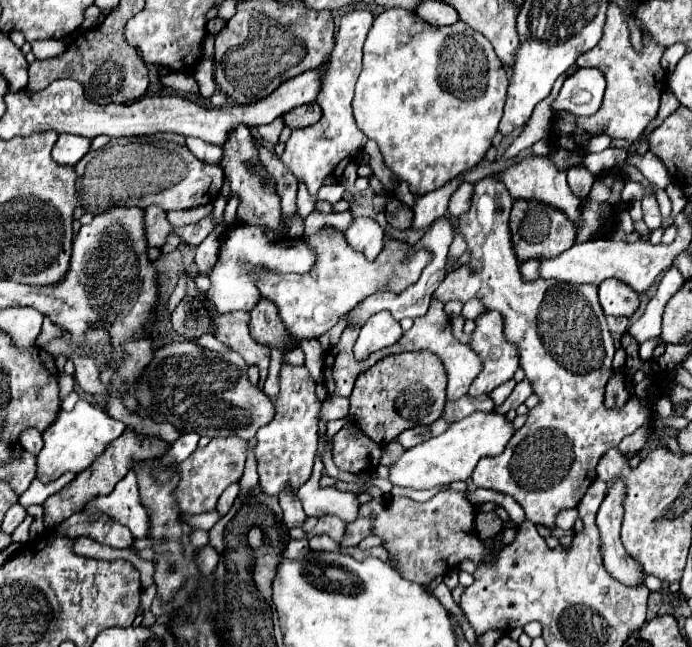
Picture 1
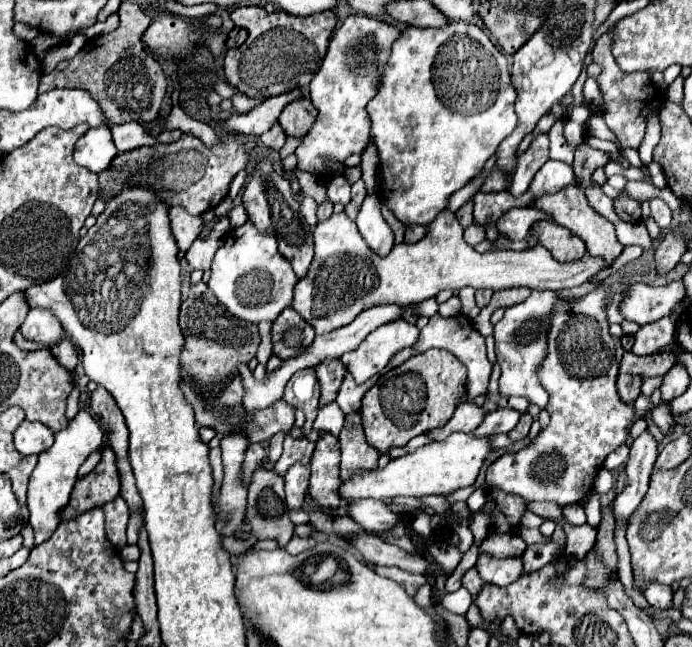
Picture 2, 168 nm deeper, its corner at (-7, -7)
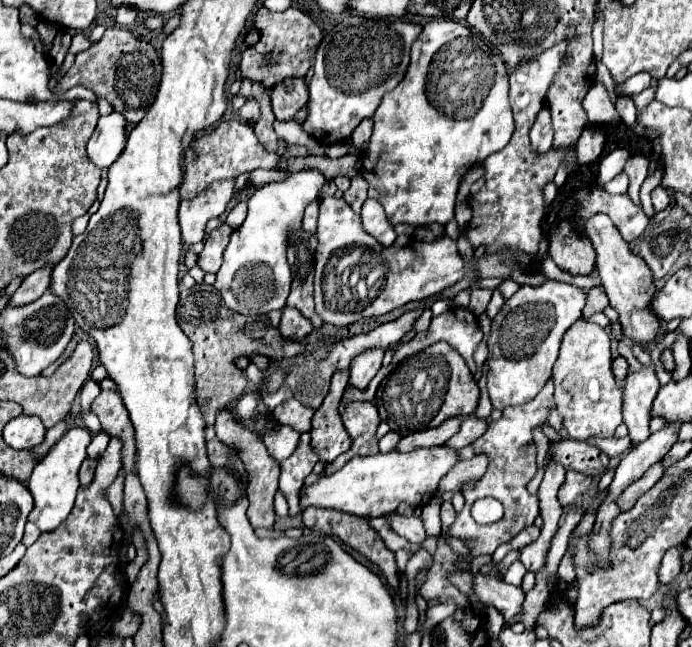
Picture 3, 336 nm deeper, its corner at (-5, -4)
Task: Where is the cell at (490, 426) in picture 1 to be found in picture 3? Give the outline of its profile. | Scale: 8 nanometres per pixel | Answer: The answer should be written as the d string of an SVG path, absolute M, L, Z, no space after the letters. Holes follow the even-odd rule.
M449 445L419 447L411 453L391 451L377 453L371 457L353 457L343 469L333 475L323 475L319 481L309 485L301 493L303 507L325 507L345 511L357 517L379 517L389 511L395 511L399 501L423 507L435 497L439 481L459 463L457 449Z

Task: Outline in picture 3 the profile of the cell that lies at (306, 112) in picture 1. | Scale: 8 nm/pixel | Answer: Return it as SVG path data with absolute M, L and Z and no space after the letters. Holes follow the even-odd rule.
M293 77L283 85L275 85L271 89L271 105L277 121L293 121L295 115L307 107L309 93L305 79Z

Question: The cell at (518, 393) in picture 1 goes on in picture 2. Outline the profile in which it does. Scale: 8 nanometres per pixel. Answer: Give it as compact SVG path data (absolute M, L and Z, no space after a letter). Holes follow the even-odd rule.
M499 408L495 412L485 414L483 424L479 424L479 428L473 432L475 436L493 436L493 434L507 434L515 428L517 420L519 420L519 412L511 410L511 408Z

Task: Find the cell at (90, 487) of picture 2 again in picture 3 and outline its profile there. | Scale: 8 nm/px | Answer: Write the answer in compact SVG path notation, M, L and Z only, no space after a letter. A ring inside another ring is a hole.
M85 459L83 461L83 465L79 469L79 483L81 483L81 487L89 487L93 483L95 467L97 467L97 461L95 459Z

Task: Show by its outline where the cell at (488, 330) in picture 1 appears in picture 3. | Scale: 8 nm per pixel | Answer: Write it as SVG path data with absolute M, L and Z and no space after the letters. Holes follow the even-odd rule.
M547 281L539 287L523 285L511 299L505 301L503 309L491 321L491 333L487 337L487 389L495 409L521 405L533 399L545 387L559 353L561 337L565 329L569 329L569 325L581 317L585 301L587 289L573 287L563 281Z

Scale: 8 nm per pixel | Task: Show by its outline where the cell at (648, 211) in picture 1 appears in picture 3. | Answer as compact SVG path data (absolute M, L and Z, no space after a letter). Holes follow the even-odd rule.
M659 185L653 189L651 193L651 199L653 199L653 207L655 211L665 211L669 205L671 205L671 199L669 199L669 193Z

